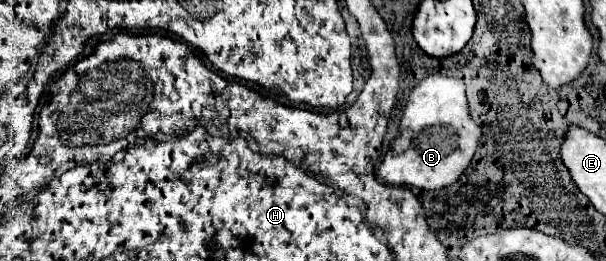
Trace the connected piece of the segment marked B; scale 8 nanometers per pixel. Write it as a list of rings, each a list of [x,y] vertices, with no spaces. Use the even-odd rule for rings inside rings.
[[[429,75],[409,95],[403,109],[403,127],[413,129],[411,147],[399,155],[385,155],[379,165],[379,177],[387,185],[441,189],[453,185],[469,167],[481,141],[481,127],[471,119],[465,85],[461,79],[445,75]]]

